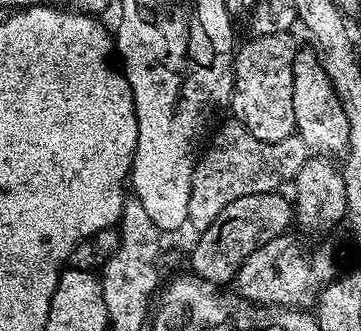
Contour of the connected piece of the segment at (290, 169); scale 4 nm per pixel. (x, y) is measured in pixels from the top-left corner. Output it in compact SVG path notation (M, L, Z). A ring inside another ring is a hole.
M229 120L218 130L218 135L214 138L214 147L207 152L206 155L203 153L201 157L197 159L194 175L192 176L192 192L190 193L190 199L188 200L188 222L192 227L195 226L195 231L201 232L208 228L208 224L212 224L212 220L216 220L216 216L220 216L220 212L224 212L224 208L228 208L228 204L232 204L232 200L240 200L240 196L256 196L257 194L273 194L275 192L281 191L283 189L282 185L293 183L294 178L297 176L297 172L300 171L300 168L303 167L305 148L303 141L297 136L291 136L280 140L279 142L264 142L262 140L256 140L248 128L244 128L239 124L237 120Z

